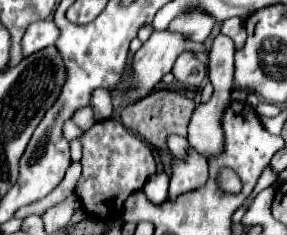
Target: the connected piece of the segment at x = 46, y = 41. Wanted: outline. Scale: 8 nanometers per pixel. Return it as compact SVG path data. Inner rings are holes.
M42 20L28 26L24 38L22 38L22 50L24 56L30 56L32 52L38 52L46 46L52 46L58 40L58 26L54 26L54 20Z

